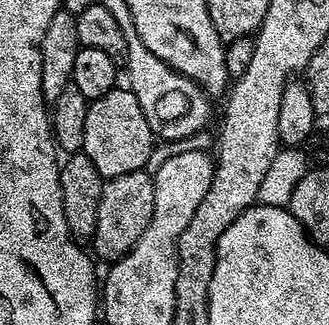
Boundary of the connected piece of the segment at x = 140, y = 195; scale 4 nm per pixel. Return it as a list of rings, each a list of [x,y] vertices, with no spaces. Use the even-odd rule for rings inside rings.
[[[147,169],[129,171],[129,175],[117,175],[103,182],[101,199],[97,203],[97,227],[89,239],[90,248],[95,248],[94,256],[106,263],[120,261],[141,239],[141,231],[149,227],[153,215],[153,191],[155,178]],[[92,245],[92,246],[91,246]]]

